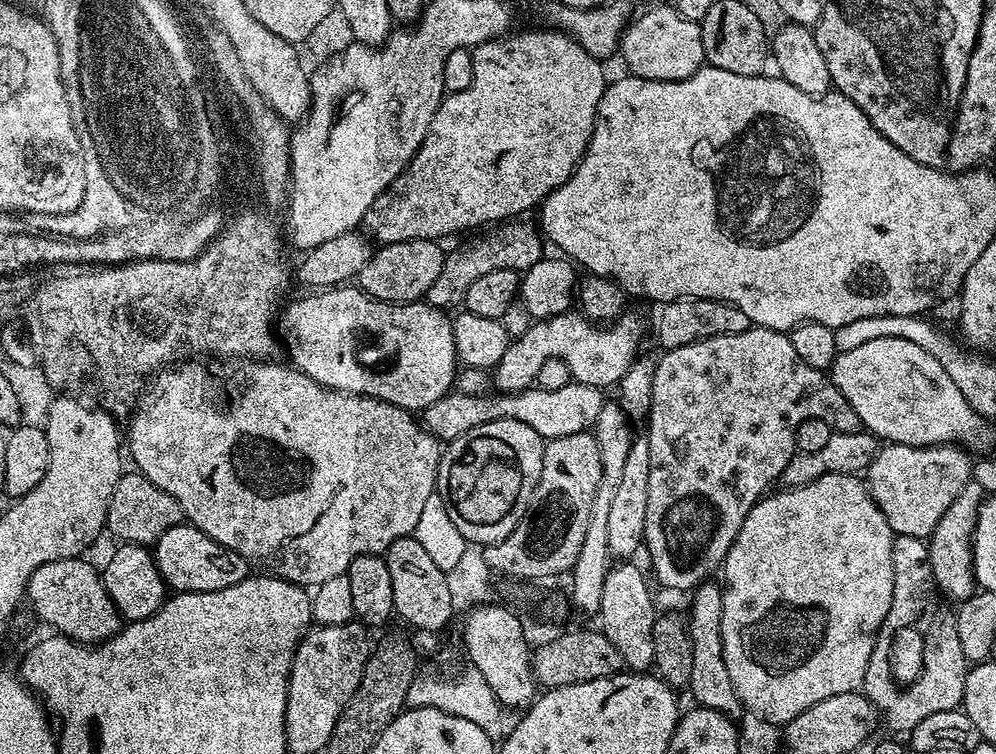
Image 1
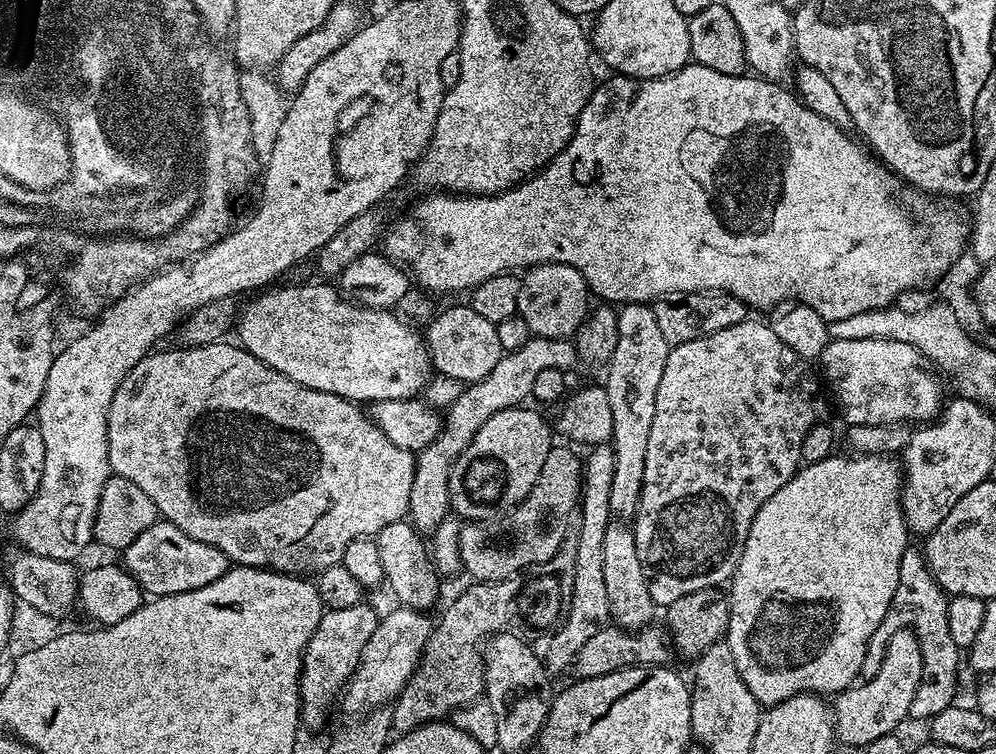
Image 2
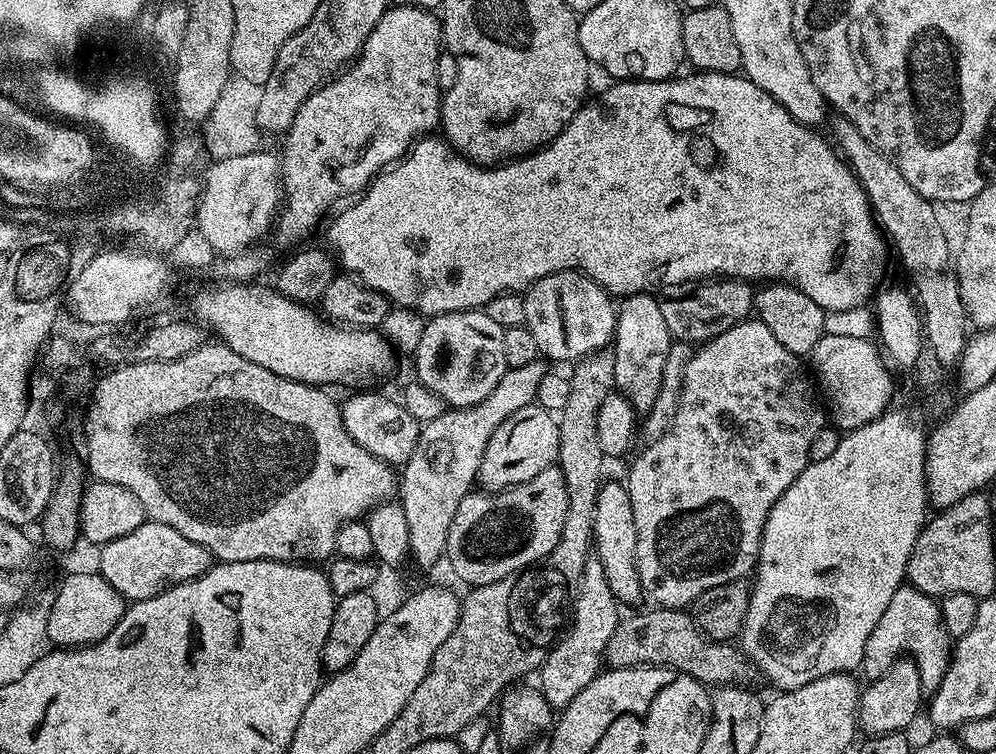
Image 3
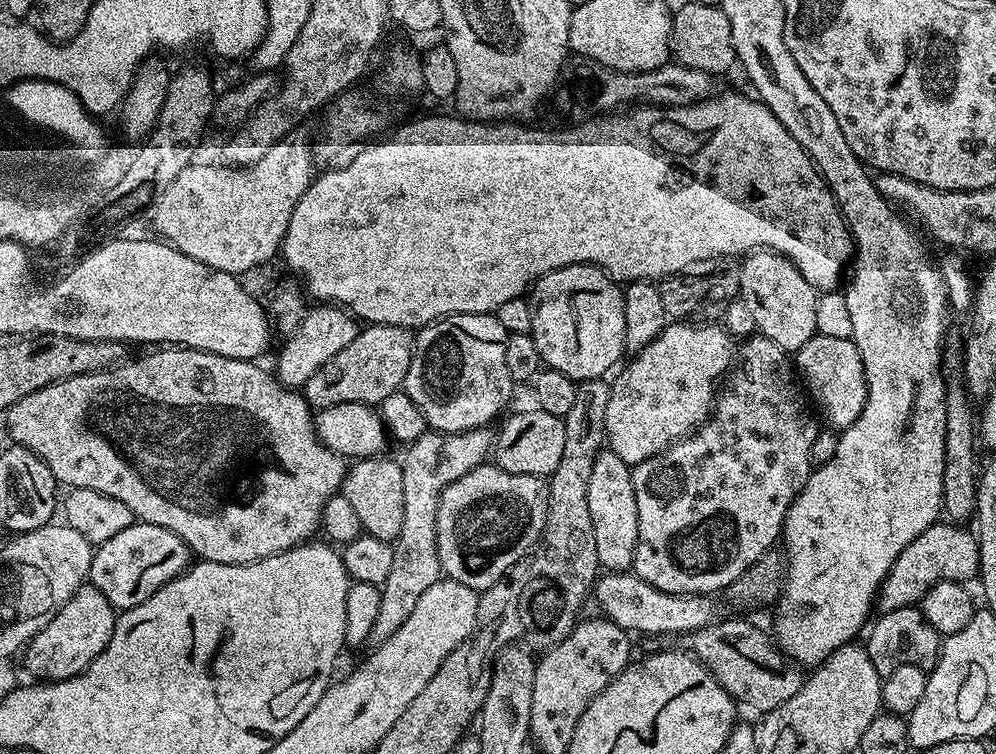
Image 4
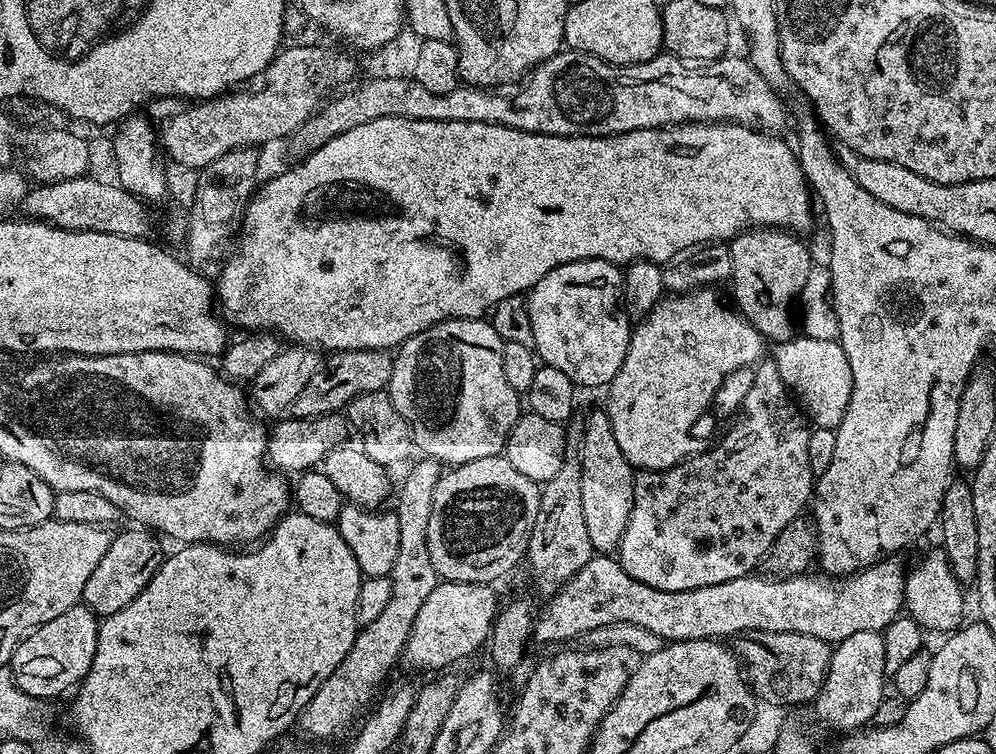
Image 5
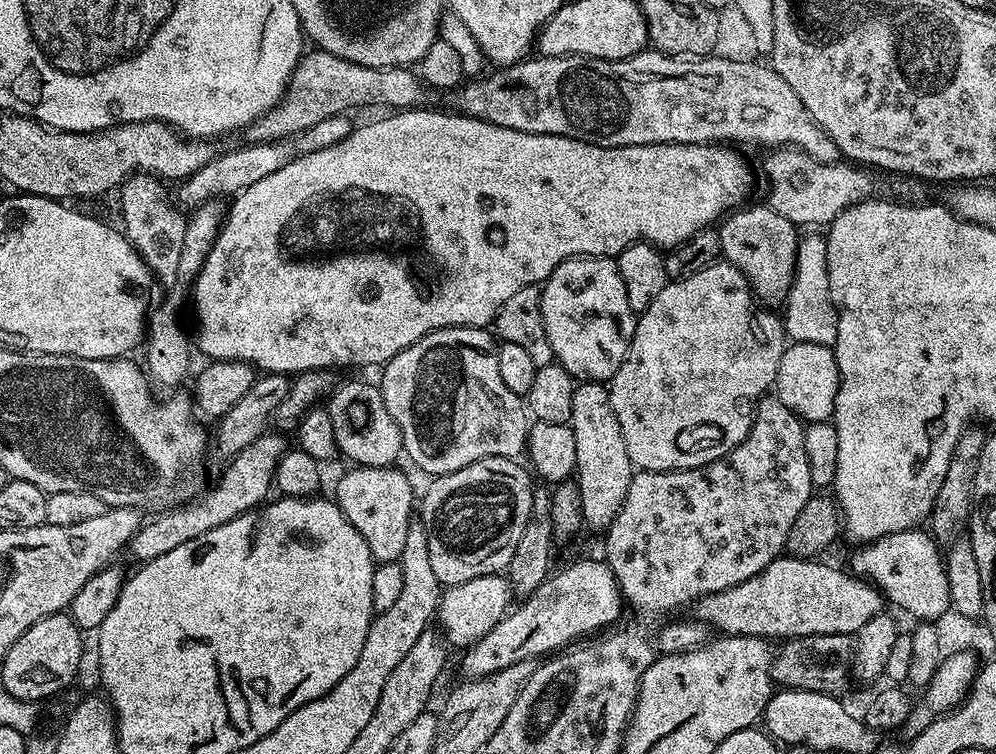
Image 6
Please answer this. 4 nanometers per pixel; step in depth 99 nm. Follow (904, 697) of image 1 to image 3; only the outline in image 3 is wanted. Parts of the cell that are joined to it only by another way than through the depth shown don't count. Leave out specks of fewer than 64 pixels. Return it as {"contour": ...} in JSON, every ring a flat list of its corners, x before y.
{"contour":[[901,586,894,590,894,598,890,598,882,618,878,618,878,626,874,626,870,638,866,638,859,671,864,672,865,681,871,682,882,678,896,660,908,657,918,666,921,693,931,694,942,686,942,678,946,678,953,647,954,637,942,622,937,597,922,594,922,590,911,586]]}

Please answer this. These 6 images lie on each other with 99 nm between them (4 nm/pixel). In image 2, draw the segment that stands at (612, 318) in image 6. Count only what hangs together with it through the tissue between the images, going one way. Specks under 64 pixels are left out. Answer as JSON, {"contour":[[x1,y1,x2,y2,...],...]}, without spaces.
{"contour":[[538,264,519,277,518,314,530,326,533,337,566,340,575,337,590,311,588,283,569,264]]}

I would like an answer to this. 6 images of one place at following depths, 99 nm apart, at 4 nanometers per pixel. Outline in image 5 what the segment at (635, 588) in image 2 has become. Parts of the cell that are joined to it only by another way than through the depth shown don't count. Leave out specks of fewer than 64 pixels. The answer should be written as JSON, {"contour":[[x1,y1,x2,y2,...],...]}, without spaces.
{"contour":[[607,411,592,412,588,421,583,421,584,439,580,446,580,465,582,466,582,515,586,530,590,534,593,553,615,553,626,534,630,522,631,508,634,506,634,469,626,454,622,454,614,438,614,426]]}

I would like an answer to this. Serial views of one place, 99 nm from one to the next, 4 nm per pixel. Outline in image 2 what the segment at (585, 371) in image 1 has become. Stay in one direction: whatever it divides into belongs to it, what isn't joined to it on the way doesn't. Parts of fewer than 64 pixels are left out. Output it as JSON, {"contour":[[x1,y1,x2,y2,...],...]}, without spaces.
{"contour":[[533,338,528,340,526,346,522,346,521,349,503,353,498,366,494,366,494,370,490,370,486,378,465,387,458,402,454,402,443,413,438,438,434,438,434,442,430,442,430,446,423,448,416,456,414,486,410,486,410,506,407,519,417,532,432,534,443,520,449,519,448,487,450,486,452,464,458,458,458,454,466,450,474,434,482,430,482,422,486,422,486,418,494,418,494,414,507,408,521,407,531,397,535,378,541,370,551,368,571,370,572,367,577,367,577,364,576,345,571,339]]}

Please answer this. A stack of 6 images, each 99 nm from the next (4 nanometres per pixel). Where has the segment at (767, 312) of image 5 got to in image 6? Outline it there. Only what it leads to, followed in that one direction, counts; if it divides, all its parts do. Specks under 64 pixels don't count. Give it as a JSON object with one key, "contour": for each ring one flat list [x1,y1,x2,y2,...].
{"contour":[[767,204,750,205,733,209,719,223,717,232,721,255,747,278,748,285,758,300,766,304,783,303,788,297,796,272,799,229]]}

